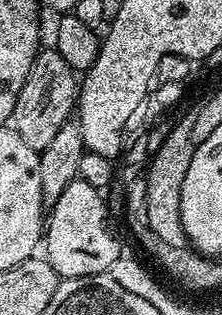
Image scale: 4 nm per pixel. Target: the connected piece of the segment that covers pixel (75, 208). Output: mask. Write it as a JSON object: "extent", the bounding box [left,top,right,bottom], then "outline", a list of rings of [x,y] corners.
{"extent":[43,179,122,279],"outline":[[[76,179],[71,181],[71,185],[67,185],[67,189],[63,189],[59,201],[55,201],[55,205],[48,208],[47,222],[43,227],[43,255],[61,279],[103,273],[113,262],[122,258],[121,243],[109,232],[109,223],[105,220],[105,199],[101,195],[104,194],[98,188],[87,185],[87,181]]]}

